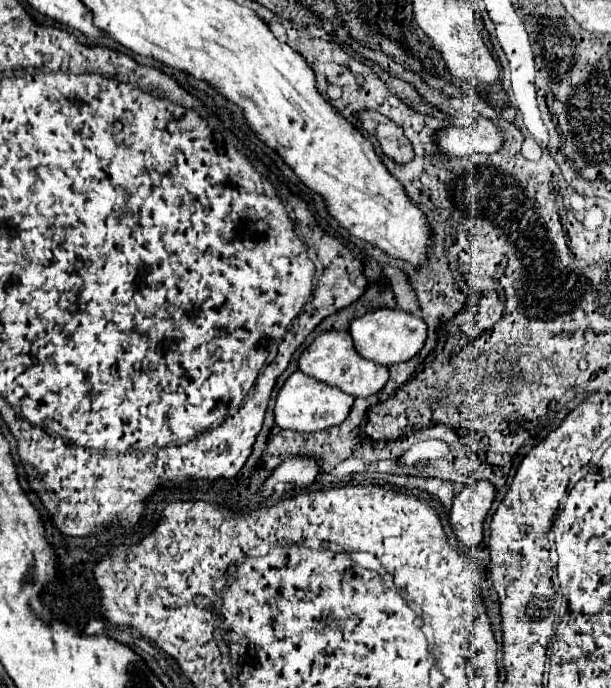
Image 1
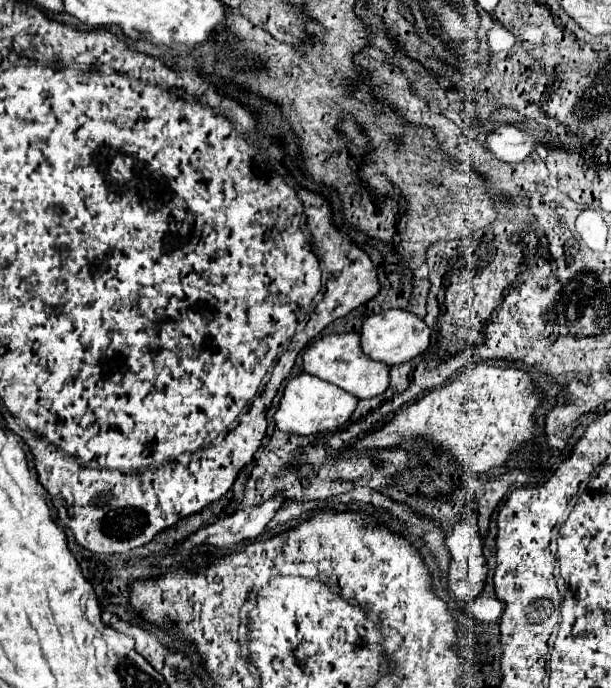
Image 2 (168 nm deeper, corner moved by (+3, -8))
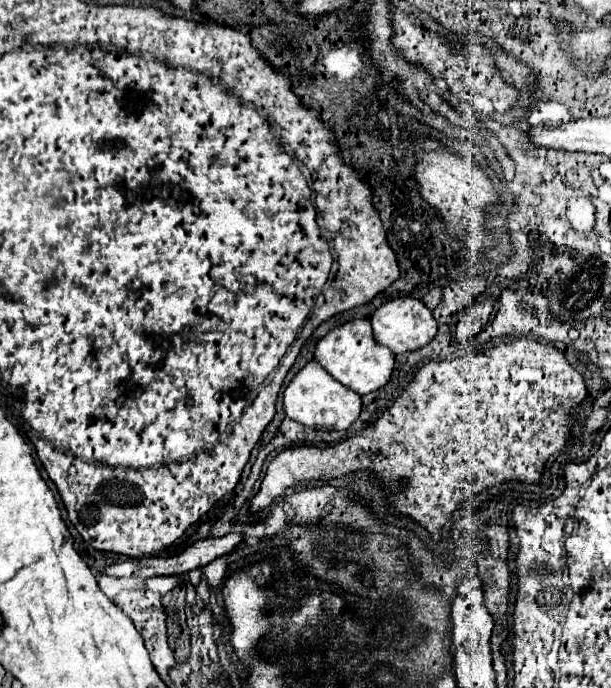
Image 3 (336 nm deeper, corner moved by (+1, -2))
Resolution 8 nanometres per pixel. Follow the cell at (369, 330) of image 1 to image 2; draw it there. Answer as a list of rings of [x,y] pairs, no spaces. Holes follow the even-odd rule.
[[[387,310],[385,314],[369,316],[361,326],[361,350],[375,362],[383,362],[387,366],[403,364],[423,354],[429,346],[429,328],[427,324],[407,310]]]

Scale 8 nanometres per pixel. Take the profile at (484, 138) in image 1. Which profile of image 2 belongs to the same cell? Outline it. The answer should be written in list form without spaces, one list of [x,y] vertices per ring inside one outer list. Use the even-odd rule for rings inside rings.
[[[499,126],[487,134],[481,146],[501,162],[521,162],[525,156],[531,154],[531,150],[535,150],[537,142],[549,146],[545,138],[533,138],[521,128]]]

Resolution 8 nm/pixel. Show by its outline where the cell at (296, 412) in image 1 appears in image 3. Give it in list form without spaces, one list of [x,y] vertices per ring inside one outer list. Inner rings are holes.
[[[315,360],[307,362],[305,368],[295,374],[291,384],[285,388],[283,402],[285,402],[283,406],[287,418],[297,420],[303,426],[321,428],[321,430],[347,430],[359,418],[361,412],[361,396],[349,390],[347,386],[343,386],[341,382],[337,382]]]

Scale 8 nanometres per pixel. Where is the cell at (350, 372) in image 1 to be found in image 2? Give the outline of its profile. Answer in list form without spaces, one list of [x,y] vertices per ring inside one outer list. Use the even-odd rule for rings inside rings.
[[[329,334],[313,342],[303,354],[303,372],[317,376],[325,382],[331,382],[355,398],[375,398],[383,394],[389,386],[389,366],[381,362],[373,362],[365,354],[361,354],[359,334]]]

